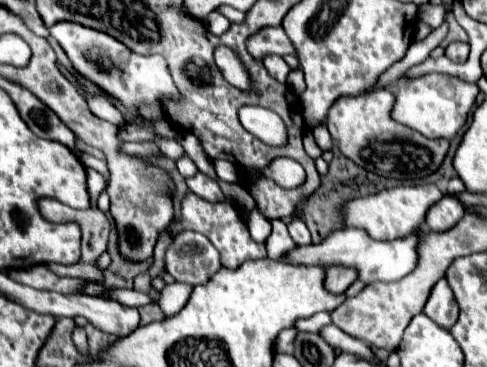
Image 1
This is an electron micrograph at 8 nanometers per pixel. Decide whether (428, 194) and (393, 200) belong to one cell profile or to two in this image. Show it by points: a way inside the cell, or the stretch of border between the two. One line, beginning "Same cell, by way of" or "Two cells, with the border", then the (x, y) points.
Same cell, by way of (402, 208)

